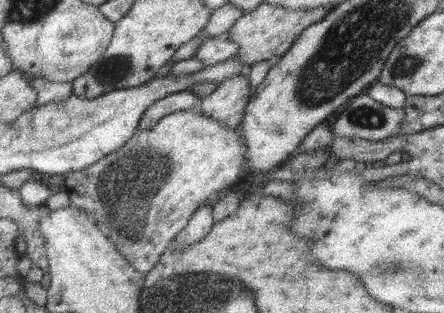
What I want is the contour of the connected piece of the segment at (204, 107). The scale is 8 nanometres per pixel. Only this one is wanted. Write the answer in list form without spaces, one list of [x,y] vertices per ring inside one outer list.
[[[237,74],[219,82],[210,95],[199,102],[199,111],[226,126],[239,126],[250,95],[247,75]]]

